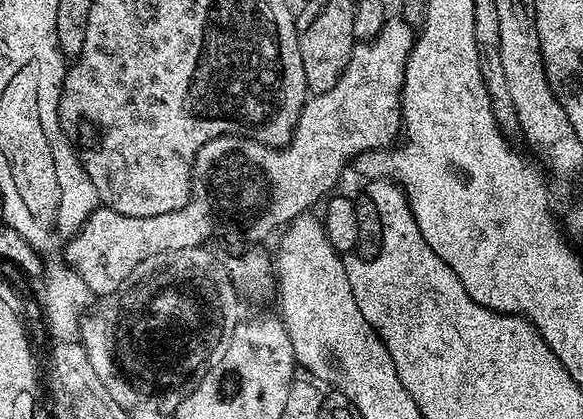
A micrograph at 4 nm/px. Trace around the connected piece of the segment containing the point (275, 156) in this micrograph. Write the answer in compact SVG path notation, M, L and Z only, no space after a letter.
M387 18L374 39L359 42L355 46L340 81L336 81L332 89L307 98L298 123L294 126L294 135L284 147L269 147L239 135L221 135L208 141L196 153L194 171L190 174L190 200L180 209L145 219L124 217L110 207L99 206L86 218L78 234L66 244L64 256L70 266L67 268L83 279L95 296L113 296L130 276L132 269L136 269L140 261L156 257L156 253L168 253L168 249L201 247L214 238L243 239L246 245L258 245L261 239L273 233L274 227L285 228L296 216L307 214L313 208L310 207L313 203L321 204L337 188L334 186L338 183L338 174L345 167L347 170L351 166L355 155L389 148L399 138L404 127L402 86L408 83L406 62L415 38L415 28L405 19Z

